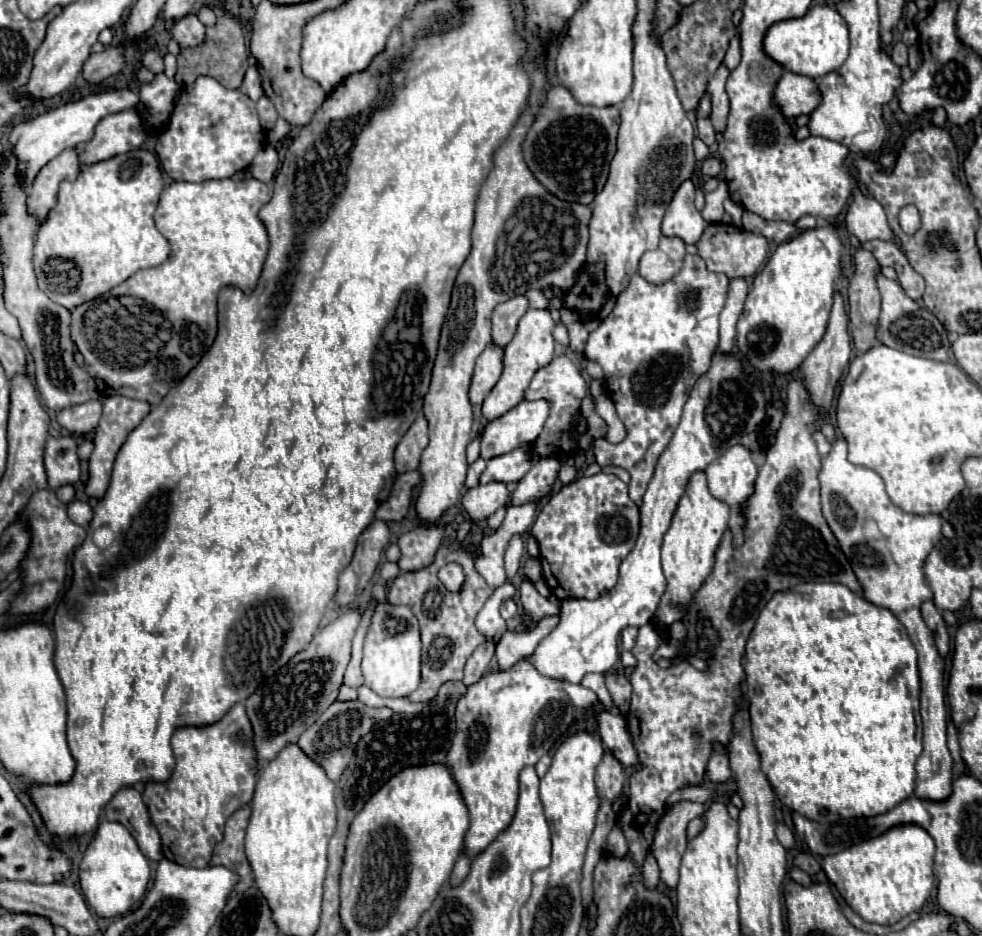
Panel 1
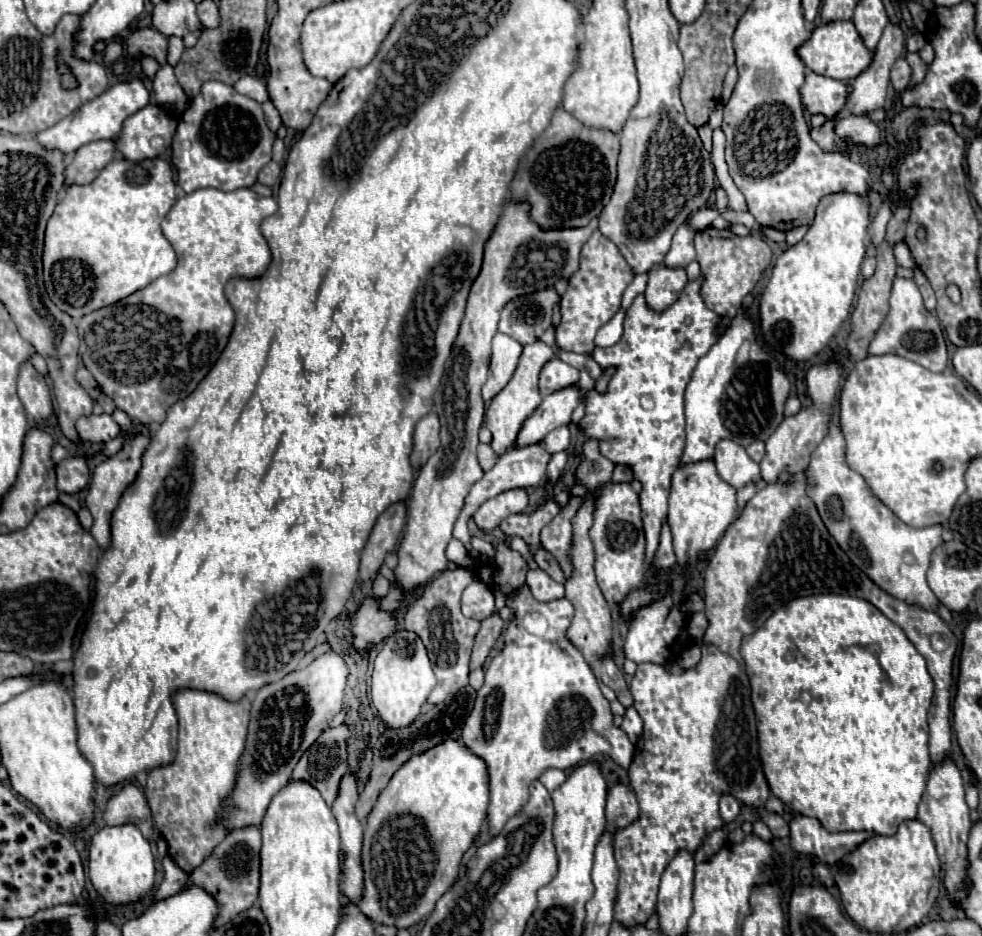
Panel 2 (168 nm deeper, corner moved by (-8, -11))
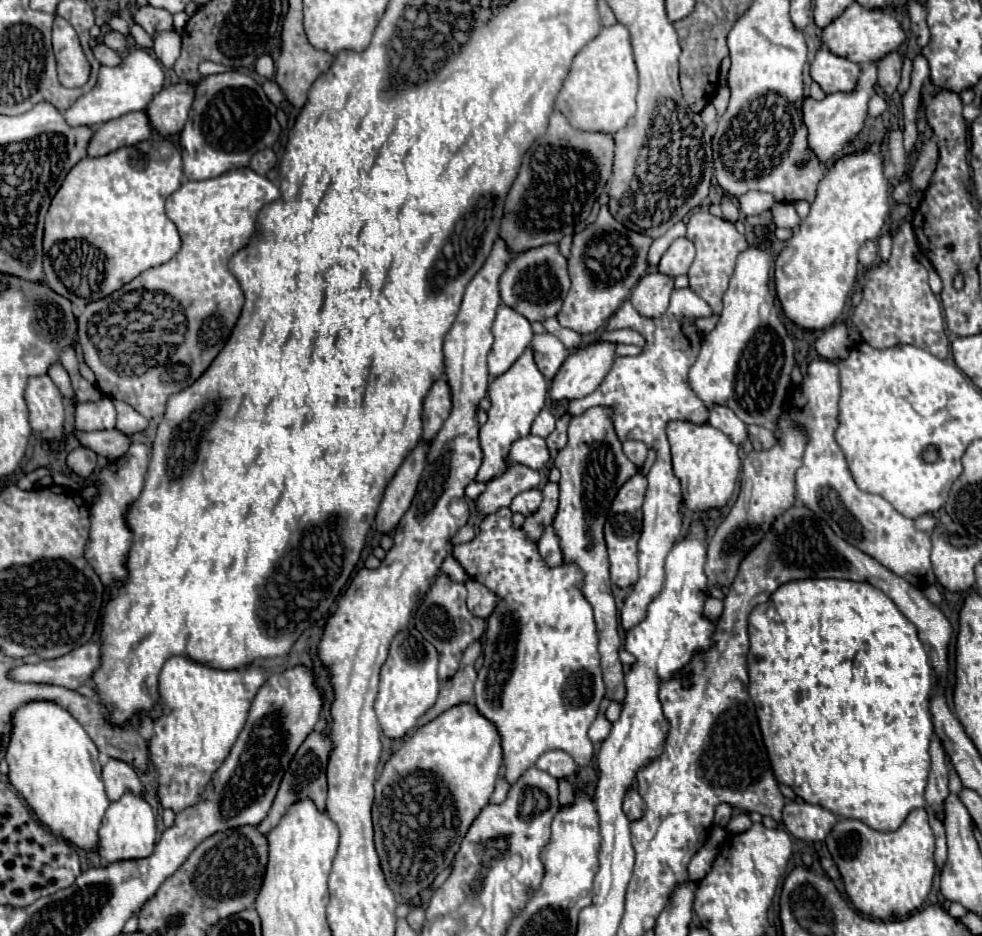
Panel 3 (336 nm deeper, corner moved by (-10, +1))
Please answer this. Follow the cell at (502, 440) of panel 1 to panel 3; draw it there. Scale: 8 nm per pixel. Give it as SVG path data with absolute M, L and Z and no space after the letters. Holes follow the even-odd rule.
M596 339L582 349L572 351L552 379L550 397L554 401L570 401L590 395L610 371L616 357L614 349L616 343Z

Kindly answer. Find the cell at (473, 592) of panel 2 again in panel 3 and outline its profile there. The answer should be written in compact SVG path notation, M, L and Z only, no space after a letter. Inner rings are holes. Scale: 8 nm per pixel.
M474 579L466 581L466 589L468 589L466 605L468 605L470 613L474 613L476 617L486 619L494 611L496 603L498 603L498 597L490 589L486 589L484 585L474 581Z

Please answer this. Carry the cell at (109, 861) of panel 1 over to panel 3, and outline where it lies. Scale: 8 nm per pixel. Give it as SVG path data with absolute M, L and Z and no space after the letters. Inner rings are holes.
M126 791L118 801L112 801L106 809L106 815L100 825L100 849L98 855L106 863L122 861L122 859L140 859L148 857L156 843L156 819L154 811L144 799L144 795L136 795Z

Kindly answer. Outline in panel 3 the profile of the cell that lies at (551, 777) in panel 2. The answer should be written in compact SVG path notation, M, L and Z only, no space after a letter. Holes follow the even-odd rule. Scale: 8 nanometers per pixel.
M554 749L554 751L546 751L544 755L540 755L540 759L536 761L536 767L556 779L562 779L562 777L574 775L578 765L574 763L574 759L566 751Z

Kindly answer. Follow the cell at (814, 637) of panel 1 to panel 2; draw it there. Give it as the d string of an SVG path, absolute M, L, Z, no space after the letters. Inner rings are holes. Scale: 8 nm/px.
M808 595L780 607L772 617L750 637L742 641L742 659L752 687L752 703L758 719L760 759L770 791L794 813L816 817L828 831L874 831L880 835L894 835L898 825L916 819L920 797L926 789L928 771L932 767L928 753L928 719L926 713L932 705L934 683L926 671L926 661L906 637L906 633L886 619L872 603L850 595Z

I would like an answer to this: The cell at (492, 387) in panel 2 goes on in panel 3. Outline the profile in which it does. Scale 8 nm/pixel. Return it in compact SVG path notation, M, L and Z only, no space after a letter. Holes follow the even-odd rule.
M500 303L492 325L492 333L494 345L488 353L488 371L492 377L498 377L504 371L508 371L512 363L522 355L522 351L530 345L534 331L526 317Z

